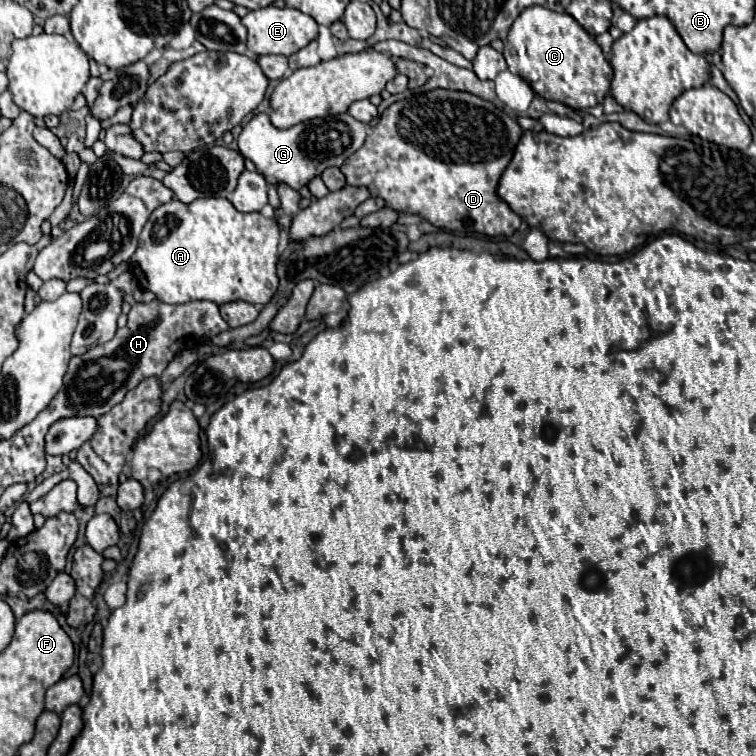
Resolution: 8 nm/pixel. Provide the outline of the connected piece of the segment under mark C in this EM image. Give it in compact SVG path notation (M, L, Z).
M541 5L527 7L513 21L503 57L513 75L525 79L543 99L563 101L573 109L589 109L609 93L613 69L595 37L589 35L569 13L557 13Z

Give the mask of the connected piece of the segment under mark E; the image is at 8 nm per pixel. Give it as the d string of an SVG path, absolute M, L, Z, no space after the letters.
M275 5L249 11L243 17L243 25L249 31L247 37L247 49L253 55L269 55L269 53L279 53L279 55L293 55L295 51L303 49L309 45L313 39L317 39L317 23L313 17L297 11L297 9L279 9Z

